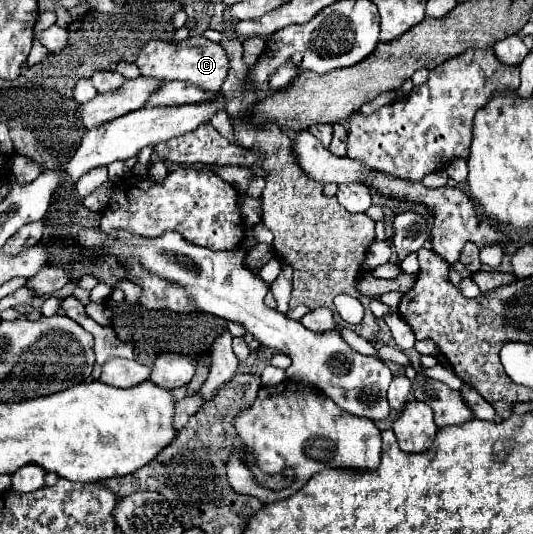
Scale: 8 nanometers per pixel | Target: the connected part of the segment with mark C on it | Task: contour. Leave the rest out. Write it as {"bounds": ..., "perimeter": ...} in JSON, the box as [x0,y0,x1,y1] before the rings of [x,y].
{"bounds":[135,36,229,92],"perimeter":[[[189,36],[187,40],[183,40],[179,44],[151,40],[141,48],[135,64],[139,66],[141,76],[153,76],[153,78],[159,78],[165,82],[185,80],[185,82],[201,86],[203,90],[209,90],[209,92],[217,92],[229,72],[229,60],[227,60],[225,50],[219,44],[209,42],[203,36]]]}

